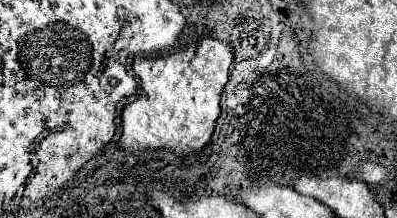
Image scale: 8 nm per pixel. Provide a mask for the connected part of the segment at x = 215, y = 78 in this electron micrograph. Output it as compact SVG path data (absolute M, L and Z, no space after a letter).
M212 38L192 42L188 48L182 48L166 58L136 58L132 68L134 74L140 78L142 94L134 102L128 102L122 110L120 148L126 154L134 154L140 150L170 150L176 156L202 152L204 146L210 142L216 118L220 116L220 94L228 82L230 64L232 46Z

